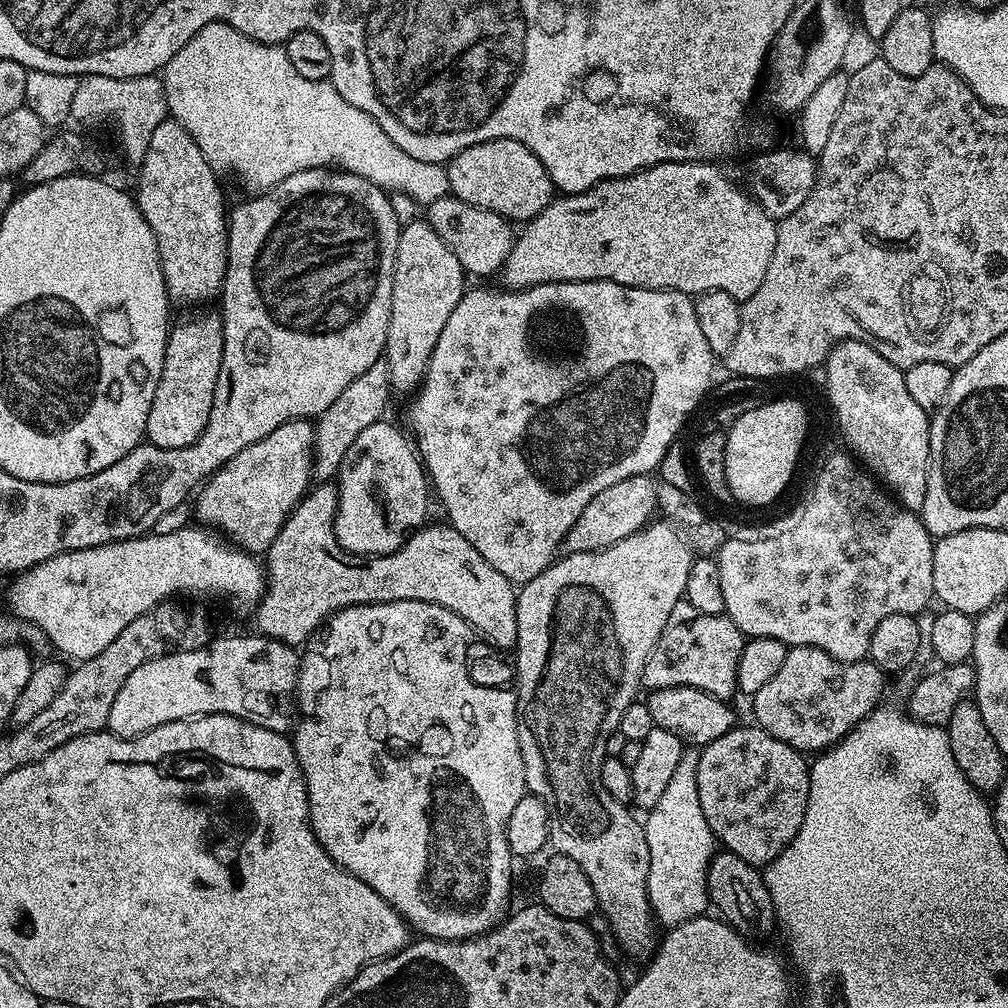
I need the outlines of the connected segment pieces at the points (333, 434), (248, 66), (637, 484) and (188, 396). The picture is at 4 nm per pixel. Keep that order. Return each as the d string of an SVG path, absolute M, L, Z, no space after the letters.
M381 358L374 362L374 366L370 366L370 370L366 370L366 374L354 378L354 382L350 382L350 386L346 386L346 390L342 390L342 394L334 398L334 402L330 402L330 406L314 424L314 476L317 481L331 481L339 473L350 446L354 446L354 441L358 439L358 434L362 434L366 426L374 426L379 420L385 419L384 407L388 404L388 392L392 391L388 361Z
M207 24L202 26L202 30L198 30L194 34L194 38L190 38L190 42L186 42L186 46L182 46L182 50L178 50L178 54L174 54L174 58L170 58L168 65L162 69L162 79L167 115L178 121L186 130L186 134L190 134L190 138L194 138L194 142L198 142L198 150L202 150L202 158L206 158L206 162L213 172L217 174L237 172L250 187L256 188L252 190L275 188L286 178L290 178L302 170L331 166L333 169L353 172L356 176L366 178L389 193L401 192L406 194L410 198L414 198L414 202L418 206L433 204L438 202L438 198L449 195L448 170L445 165L435 164L434 162L418 162L414 158L410 158L410 154L403 152L389 138L386 130L382 130L382 126L378 126L378 122L374 122L374 118L370 118L370 114L366 114L358 106L350 106L350 102L346 102L346 98L342 98L342 94L338 94L338 90L331 82L302 78L302 74L298 74L298 70L294 70L294 66L290 66L290 58L286 58L283 47L279 44L260 44L257 40L246 38L228 24Z
M651 475L622 478L622 482L614 482L614 486L602 490L602 494L594 494L590 506L582 510L578 522L574 522L565 536L563 547L568 552L593 552L599 548L614 546L614 542L622 542L622 538L630 538L630 534L644 527L657 515L658 484L652 479Z
M219 311L188 312L168 329L166 354L162 362L162 378L158 390L154 390L154 402L150 402L150 414L146 418L146 440L155 448L181 448L190 446L206 430L210 418L210 406L214 406L214 386L218 382L218 370L222 366L224 349L224 322Z

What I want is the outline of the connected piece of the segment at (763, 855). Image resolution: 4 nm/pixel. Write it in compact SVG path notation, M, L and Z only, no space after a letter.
M754 724L732 728L714 742L703 745L699 753L698 798L712 835L748 865L767 867L797 835L805 818L811 772L805 755Z

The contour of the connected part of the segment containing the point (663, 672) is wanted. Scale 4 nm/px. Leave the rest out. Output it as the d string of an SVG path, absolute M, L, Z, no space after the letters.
M682 599L670 610L670 618L666 618L666 626L662 626L662 634L642 670L641 685L645 689L655 690L658 688L697 688L706 694L716 696L720 700L731 701L732 695L737 695L736 671L738 670L738 658L742 658L742 646L745 635L740 631L736 623L728 617L711 616L702 614L690 606L688 600Z

